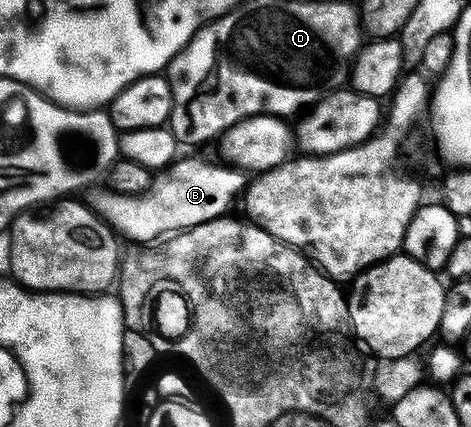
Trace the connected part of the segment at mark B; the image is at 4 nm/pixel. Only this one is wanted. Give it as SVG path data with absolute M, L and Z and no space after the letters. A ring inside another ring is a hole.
M183 158L163 171L147 194L117 193L116 198L100 194L96 199L91 199L92 209L125 239L128 237L132 242L140 242L136 244L152 244L181 230L192 230L196 226L225 217L231 211L228 209L232 201L239 194L241 197L245 193L245 171L228 164L215 166L200 158Z

